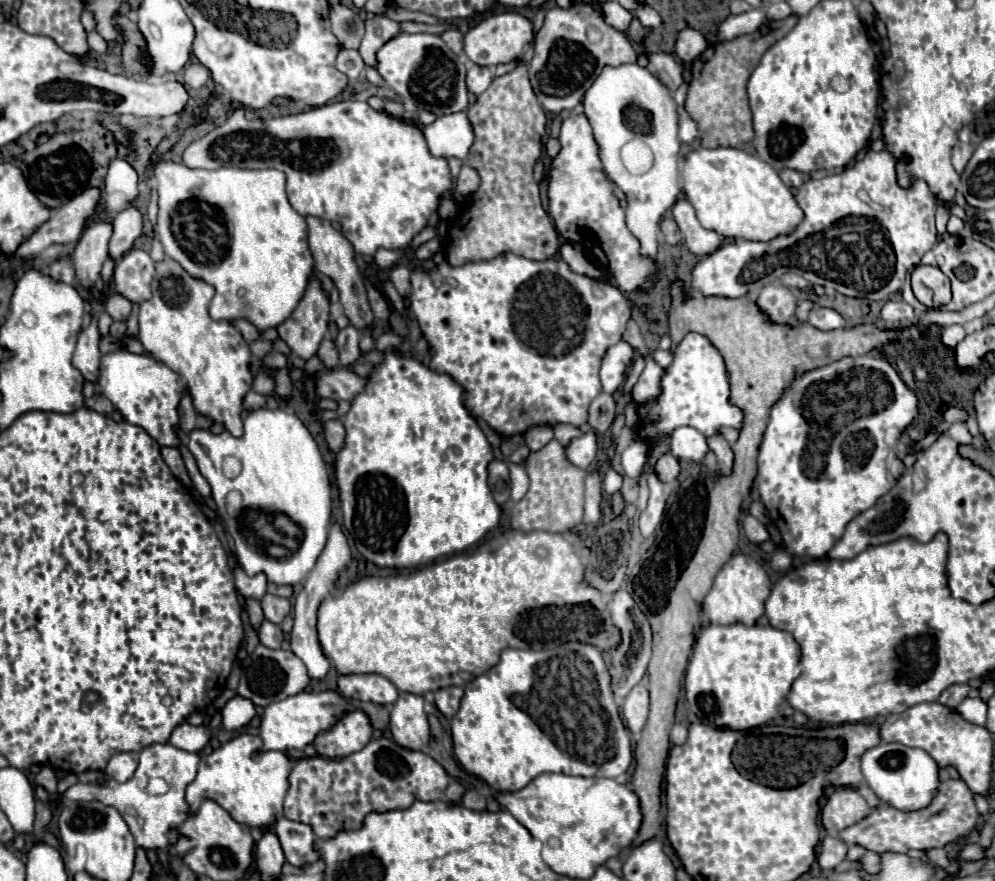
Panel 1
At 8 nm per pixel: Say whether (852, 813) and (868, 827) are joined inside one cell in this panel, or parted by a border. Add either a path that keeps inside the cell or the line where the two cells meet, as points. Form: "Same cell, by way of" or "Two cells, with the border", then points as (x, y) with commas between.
Two cells, with the border (838, 835), (845, 828), (850, 828), (853, 824), (858, 824), (863, 818), (866, 818), (872, 812), (873, 806)

